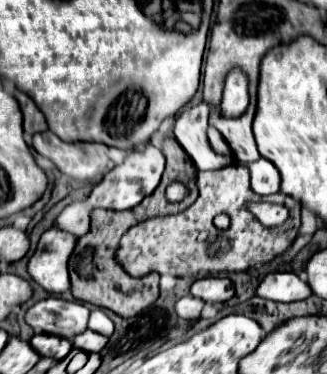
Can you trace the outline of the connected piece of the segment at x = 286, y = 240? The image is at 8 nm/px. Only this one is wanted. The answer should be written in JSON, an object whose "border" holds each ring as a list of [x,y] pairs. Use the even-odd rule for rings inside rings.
{"border":[[[239,165],[209,171],[198,170],[197,189],[197,201],[183,213],[151,217],[123,233],[117,249],[117,261],[131,277],[149,275],[153,271],[173,277],[191,277],[213,271],[247,271],[249,267],[261,265],[281,255],[297,237],[301,225],[299,201],[277,193],[275,203],[281,203],[289,209],[289,219],[279,227],[261,225],[257,217],[247,209],[247,203],[263,201],[263,197],[255,193],[251,195],[249,171]],[[217,213],[227,213],[231,217],[229,229],[217,229],[213,225],[213,217]]]}

